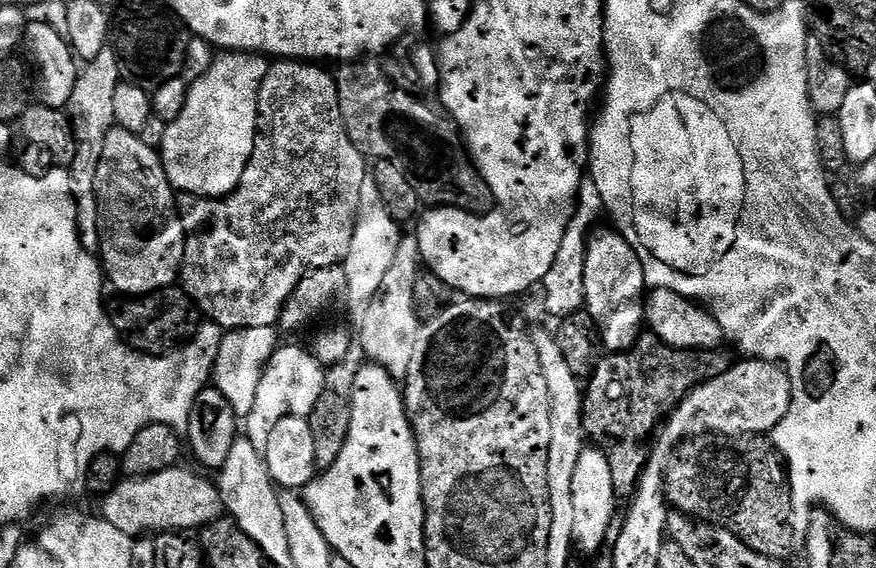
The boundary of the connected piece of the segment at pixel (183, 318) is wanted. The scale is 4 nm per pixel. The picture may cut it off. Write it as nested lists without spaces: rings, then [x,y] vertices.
[[[173,286],[163,288],[161,292],[152,292],[149,296],[137,296],[135,298],[117,299],[116,305],[111,305],[110,319],[114,330],[120,335],[128,347],[133,348],[136,352],[145,354],[160,354],[173,346],[183,345],[185,342],[193,339],[194,333],[198,327],[197,309],[194,307],[192,299],[184,291],[183,287]]]

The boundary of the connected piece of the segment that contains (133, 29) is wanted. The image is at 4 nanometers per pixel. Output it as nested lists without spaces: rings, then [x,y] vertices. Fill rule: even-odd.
[[[132,4],[121,10],[110,24],[110,40],[120,57],[120,74],[125,84],[136,84],[140,88],[155,90],[160,85],[177,79],[184,70],[184,58],[188,54],[190,33],[184,21],[167,7],[155,8],[152,4]]]

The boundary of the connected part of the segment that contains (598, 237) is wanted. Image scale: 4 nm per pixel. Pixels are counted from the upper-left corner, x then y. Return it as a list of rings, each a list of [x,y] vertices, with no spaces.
[[[611,227],[602,228],[593,231],[588,238],[584,308],[598,326],[601,345],[609,353],[624,352],[642,335],[646,299],[644,267],[624,236]]]

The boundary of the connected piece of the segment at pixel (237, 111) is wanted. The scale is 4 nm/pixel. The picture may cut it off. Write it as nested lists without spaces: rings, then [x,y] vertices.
[[[220,54],[202,78],[188,84],[186,106],[178,118],[167,121],[166,138],[158,149],[164,173],[177,193],[223,198],[239,188],[256,145],[258,94],[268,66],[269,61],[259,54]]]

